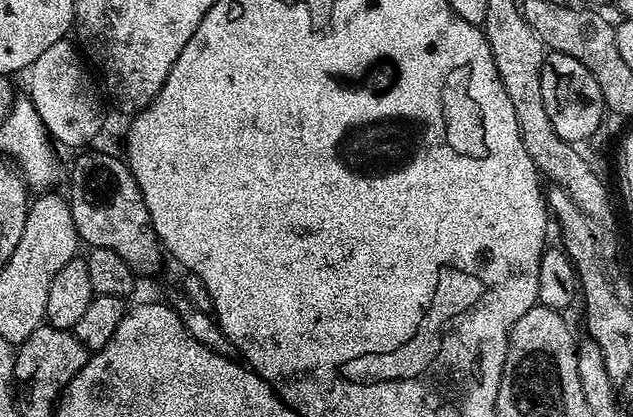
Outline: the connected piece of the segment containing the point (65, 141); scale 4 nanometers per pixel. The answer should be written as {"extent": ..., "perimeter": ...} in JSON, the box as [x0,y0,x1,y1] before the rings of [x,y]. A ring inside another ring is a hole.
{"extent":[28,40,103,148],"perimeter":[[[70,40],[57,42],[52,44],[52,48],[47,48],[41,56],[36,56],[33,66],[28,70],[28,75],[30,74],[28,97],[36,108],[40,120],[46,125],[51,139],[59,147],[82,146],[78,148],[86,148],[93,143],[90,141],[102,130],[103,99],[100,97],[99,87],[79,47],[73,41],[71,42]]]}

